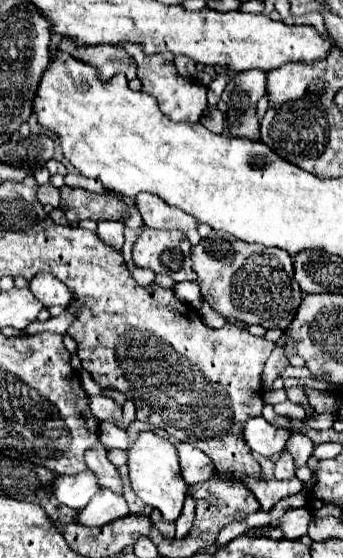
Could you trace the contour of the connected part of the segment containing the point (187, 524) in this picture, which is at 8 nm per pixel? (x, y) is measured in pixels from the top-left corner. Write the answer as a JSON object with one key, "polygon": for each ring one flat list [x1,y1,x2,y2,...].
{"polygon":[[187,495,185,507,177,519,177,539,183,539,189,533,189,529,193,525,193,517,195,517,195,501,191,499,191,495]]}

